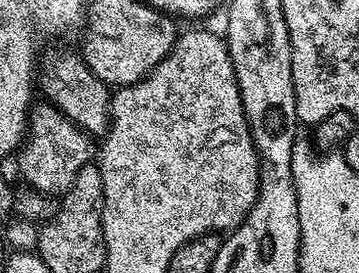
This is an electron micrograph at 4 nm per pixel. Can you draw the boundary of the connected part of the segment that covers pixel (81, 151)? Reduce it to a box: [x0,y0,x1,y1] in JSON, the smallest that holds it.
[18,103,94,195]

